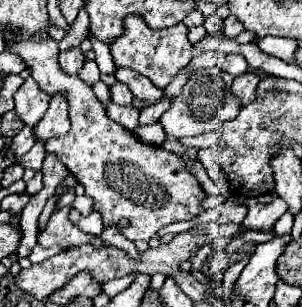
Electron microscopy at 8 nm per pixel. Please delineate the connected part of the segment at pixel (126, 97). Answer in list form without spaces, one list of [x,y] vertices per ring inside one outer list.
[[[114,83],[112,87],[110,87],[110,97],[112,97],[112,101],[114,103],[118,103],[118,105],[130,105],[132,103],[132,93],[128,91],[128,87],[124,87],[124,83]]]

